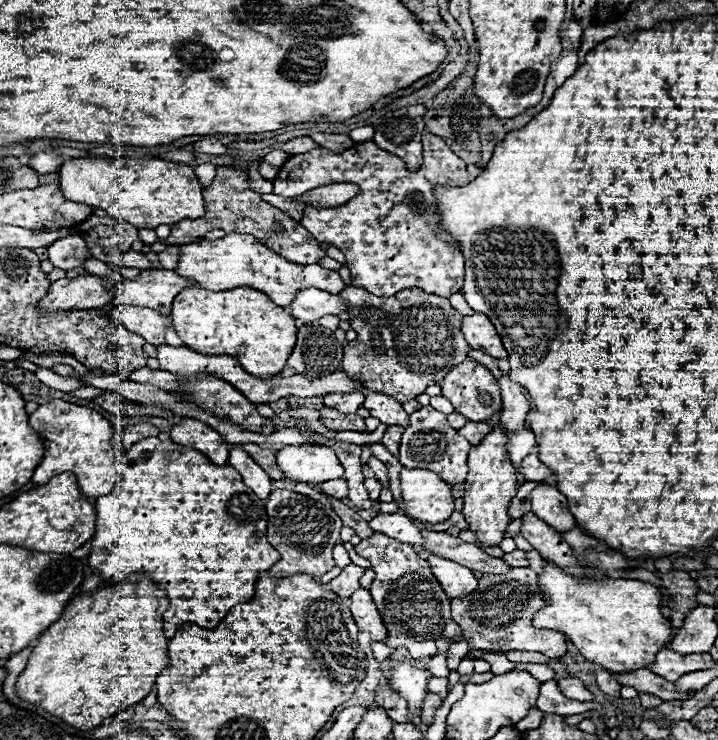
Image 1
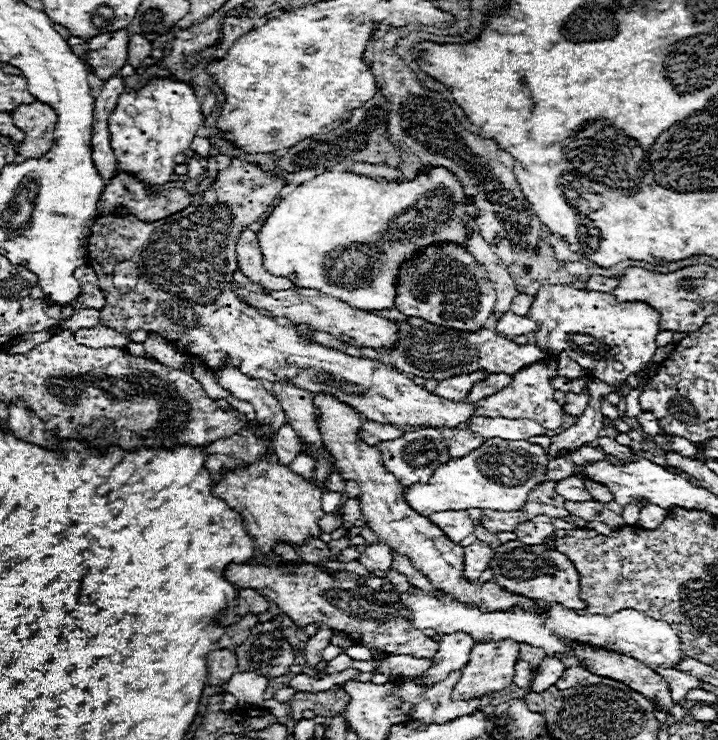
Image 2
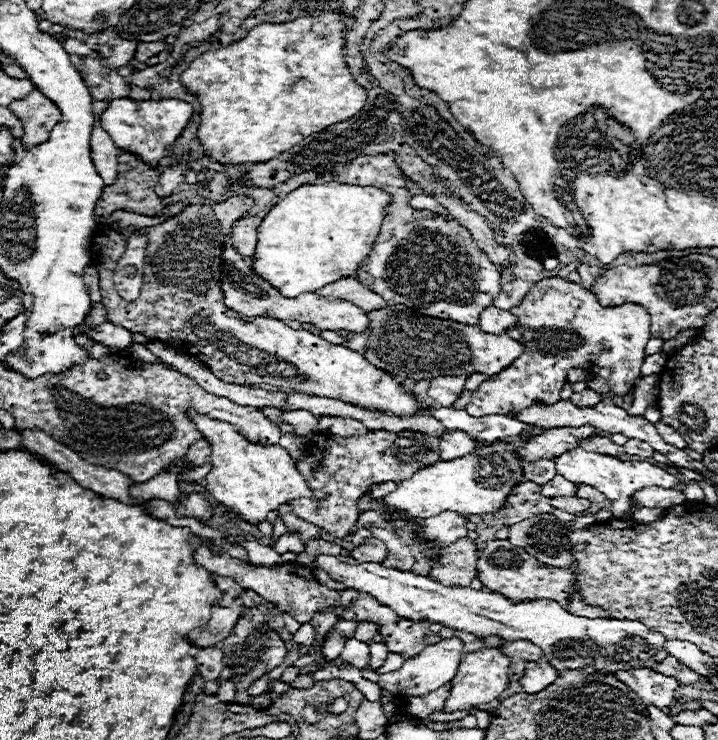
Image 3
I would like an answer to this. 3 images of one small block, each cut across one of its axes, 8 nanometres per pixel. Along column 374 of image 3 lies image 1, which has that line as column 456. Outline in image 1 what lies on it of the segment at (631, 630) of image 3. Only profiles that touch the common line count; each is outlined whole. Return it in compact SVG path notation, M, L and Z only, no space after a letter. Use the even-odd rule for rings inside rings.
M432 554L428 558L428 564L430 564L430 570L432 574L436 576L436 580L442 584L444 592L454 600L454 598L462 598L462 596L468 596L470 592L476 590L476 584L478 580L474 578L472 570L468 570L466 566L462 564L456 564L452 560L446 560L446 558L440 558L436 554Z

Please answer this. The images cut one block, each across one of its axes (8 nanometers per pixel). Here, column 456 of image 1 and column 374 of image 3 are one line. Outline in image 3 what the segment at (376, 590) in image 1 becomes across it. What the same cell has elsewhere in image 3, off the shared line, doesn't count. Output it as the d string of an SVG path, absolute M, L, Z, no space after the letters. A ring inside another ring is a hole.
M370 622L358 624L354 636L356 636L356 640L360 640L360 642L370 642L370 640L374 640L374 636L378 636L378 626L376 626L376 624L370 624Z

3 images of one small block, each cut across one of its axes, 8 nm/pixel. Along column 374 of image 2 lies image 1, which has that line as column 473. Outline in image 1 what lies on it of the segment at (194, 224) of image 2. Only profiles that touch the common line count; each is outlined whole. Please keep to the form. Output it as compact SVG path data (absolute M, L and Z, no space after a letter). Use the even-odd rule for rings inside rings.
M464 360L456 368L452 368L448 376L440 382L440 386L442 386L442 396L446 396L454 404L454 408L470 422L486 422L494 414L498 414L498 408L502 406L498 380L492 376L488 368L480 366L474 360Z

